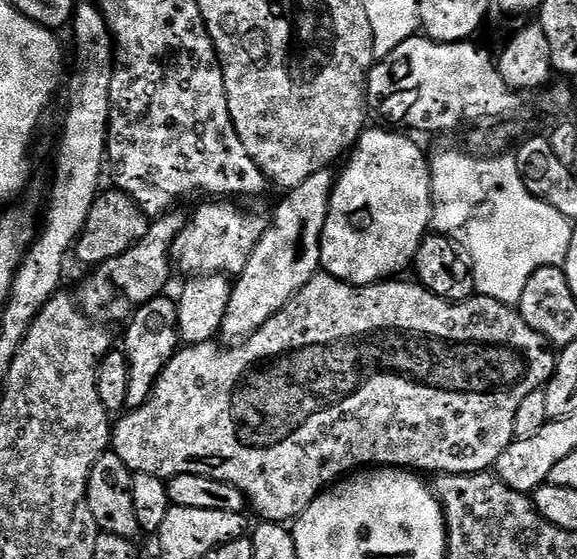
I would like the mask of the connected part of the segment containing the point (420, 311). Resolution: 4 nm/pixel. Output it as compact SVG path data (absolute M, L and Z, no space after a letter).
M320 273L314 275L278 313L273 317L269 317L269 321L265 321L265 325L261 325L261 329L257 329L248 339L242 340L238 345L227 345L227 348L222 351L221 348L215 347L216 344L214 342L196 343L194 345L184 346L182 349L176 351L173 358L169 361L169 365L165 365L165 369L161 373L159 380L155 382L155 388L151 390L151 395L145 401L145 405L128 410L122 416L124 419L120 423L116 422L114 424L111 433L111 447L117 453L117 457L121 457L121 461L125 461L125 465L132 473L149 473L153 477L164 481L181 473L197 473L201 477L213 477L213 481L225 481L229 485L236 487L242 493L244 500L249 501L249 507L252 507L260 515L258 517L260 520L269 523L282 523L284 525L290 524L292 521L298 519L302 511L324 489L332 486L336 481L344 478L344 476L354 472L356 469L367 469L372 465L378 465L380 467L402 467L416 473L431 471L430 473L438 473L440 475L477 475L490 472L495 466L497 457L501 457L501 453L505 453L505 449L511 443L514 418L517 417L517 409L521 405L521 401L524 401L525 397L534 391L546 388L547 382L555 374L556 352L553 350L552 344L548 343L545 337L541 337L541 333L537 333L537 329L529 329L529 325L525 325L525 321L520 317L518 310L512 304L493 301L493 297L485 297L478 293L472 295L469 299L461 300L460 303L451 303L448 299L442 299L434 295L433 292L427 291L417 281L410 281L411 283L395 282L399 281L380 281L378 283L356 285L346 283L344 279L338 279L332 275Z

